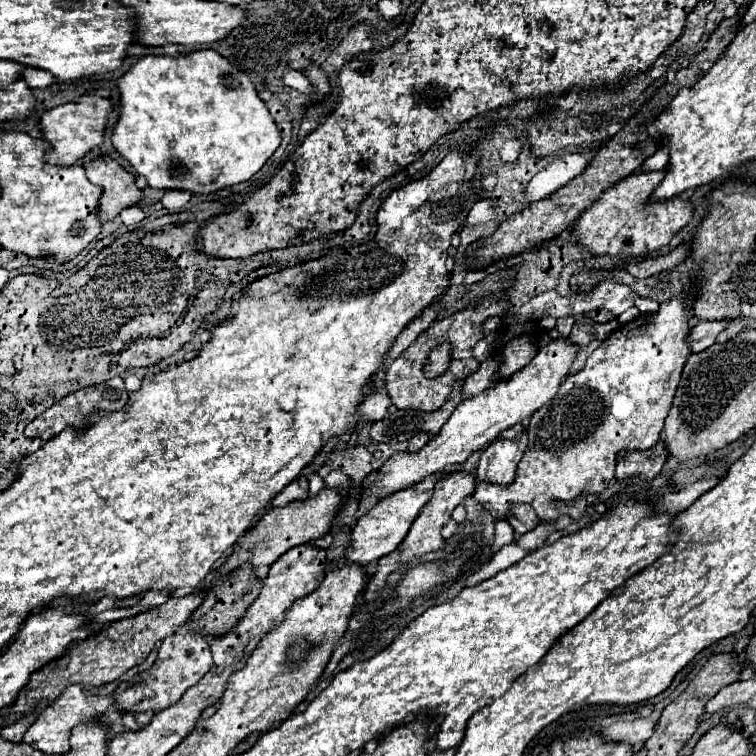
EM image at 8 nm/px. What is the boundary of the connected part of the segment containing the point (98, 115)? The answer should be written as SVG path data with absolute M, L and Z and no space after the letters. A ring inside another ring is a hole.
M84 94L76 98L74 102L56 106L48 112L44 112L40 126L42 126L42 136L46 142L50 142L52 150L46 154L46 160L56 166L74 166L78 164L86 152L92 148L98 148L104 140L104 130L106 130L106 120L108 114L112 112L112 104L96 94Z

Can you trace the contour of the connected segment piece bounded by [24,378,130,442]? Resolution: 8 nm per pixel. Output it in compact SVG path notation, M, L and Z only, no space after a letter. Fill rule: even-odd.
M112 378L108 382L102 382L102 384L96 384L96 386L88 386L88 388L82 388L66 398L62 398L58 404L54 404L52 408L48 408L42 416L38 416L36 420L32 420L24 434L26 438L40 438L44 442L48 442L50 438L58 436L64 428L76 428L78 432L82 432L88 424L88 418L94 414L94 412L116 412L116 410L122 410L126 404L128 404L128 390L124 388L124 380L122 378Z

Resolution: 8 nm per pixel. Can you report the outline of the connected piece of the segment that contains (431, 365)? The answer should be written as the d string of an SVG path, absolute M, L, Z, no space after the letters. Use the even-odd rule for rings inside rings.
M444 342L444 344L434 348L433 353L429 354L424 365L424 373L428 378L442 376L448 370L448 366L450 366L450 352L452 352L452 346L448 342Z

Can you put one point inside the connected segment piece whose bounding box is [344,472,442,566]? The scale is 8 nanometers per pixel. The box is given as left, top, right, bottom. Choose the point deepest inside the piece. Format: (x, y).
(380, 531)

